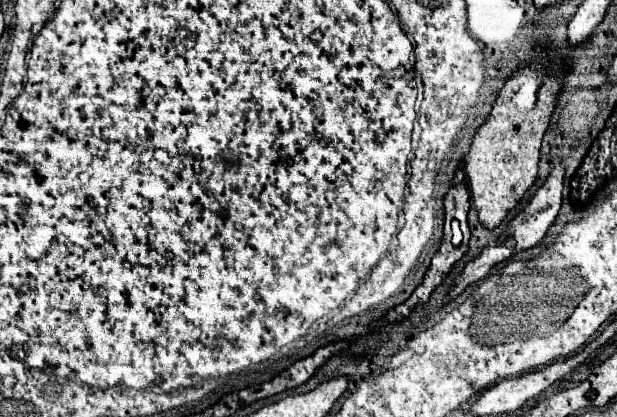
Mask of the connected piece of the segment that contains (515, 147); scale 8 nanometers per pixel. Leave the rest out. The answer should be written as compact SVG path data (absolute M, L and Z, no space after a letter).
M522 67L508 79L504 89L500 91L494 109L486 123L478 129L468 155L464 157L464 175L466 175L466 189L470 191L470 199L474 201L478 221L486 229L496 229L502 219L508 215L510 209L514 209L524 193L534 185L538 177L538 153L540 153L540 141L544 131L548 129L548 117L554 111L554 101L560 91L560 85L554 77L542 77L538 67Z

